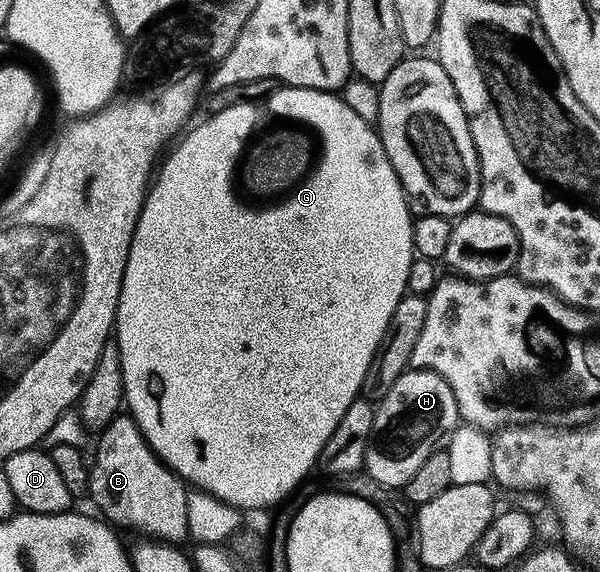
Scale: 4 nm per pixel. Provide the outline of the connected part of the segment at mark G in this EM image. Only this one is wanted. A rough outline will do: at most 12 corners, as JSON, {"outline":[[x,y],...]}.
{"outline":[[340,94],[180,136],[124,406],[190,488],[288,500],[415,260]]}

